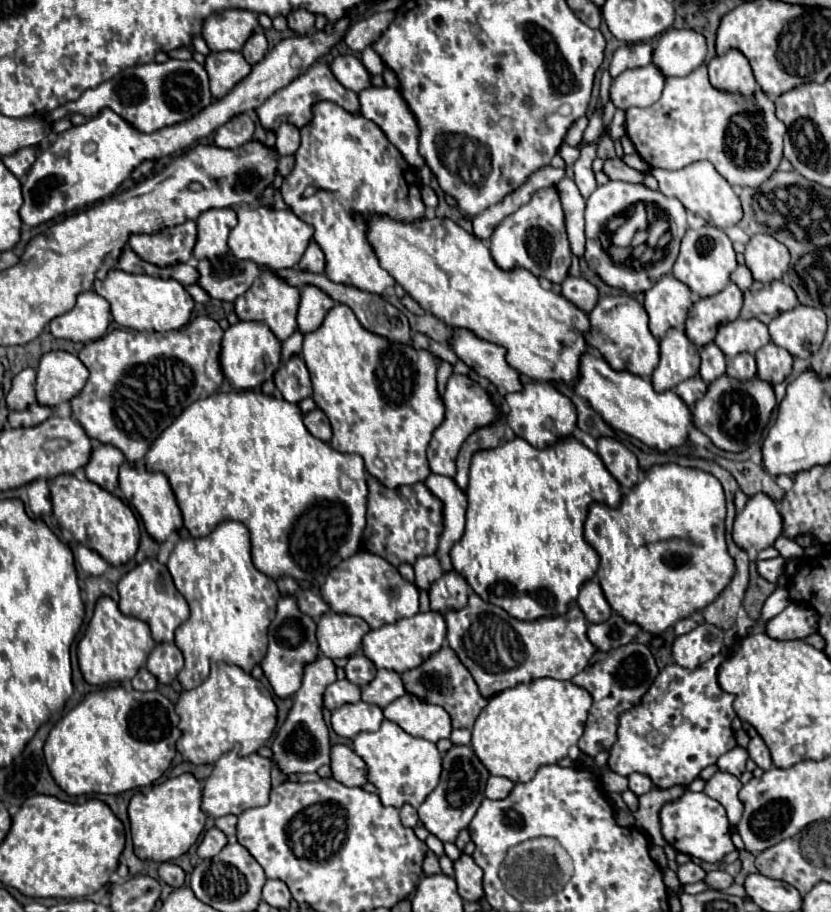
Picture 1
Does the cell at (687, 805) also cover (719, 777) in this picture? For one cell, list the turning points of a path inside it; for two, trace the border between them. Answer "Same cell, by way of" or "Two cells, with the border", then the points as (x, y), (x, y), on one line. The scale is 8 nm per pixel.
Two cells, with the border (703, 791), (706, 796), (713, 798), (716, 802), (720, 802), (726, 809), (730, 834)

